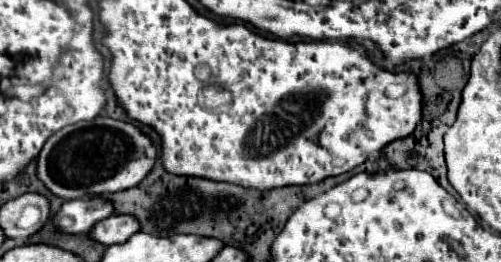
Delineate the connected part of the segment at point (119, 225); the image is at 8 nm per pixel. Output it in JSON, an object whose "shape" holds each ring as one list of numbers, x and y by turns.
{"shape":[[108,216,100,222,96,222,94,228,88,232,88,236,90,236,90,240,94,240,102,246,112,246,112,244,122,244,138,230,140,230,140,224,136,222,136,218]]}

